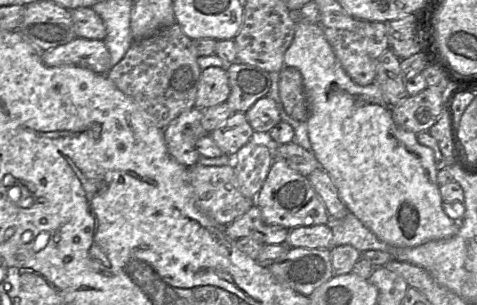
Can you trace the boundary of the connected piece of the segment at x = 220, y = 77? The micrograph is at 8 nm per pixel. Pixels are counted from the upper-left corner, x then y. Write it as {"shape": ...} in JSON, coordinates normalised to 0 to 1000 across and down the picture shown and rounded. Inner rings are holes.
{"shape":[[[461,220],[423,230],[411,308],[409,351],[432,357],[476,334],[482,279],[476,233]]]}

